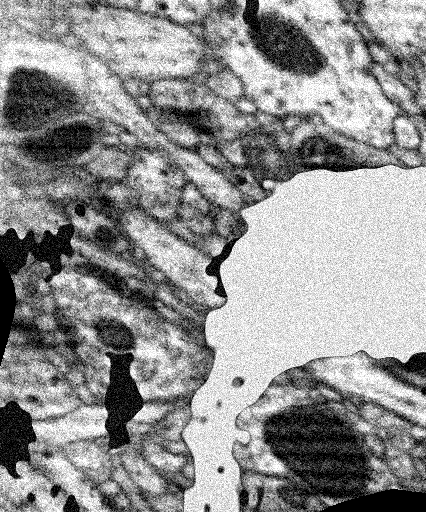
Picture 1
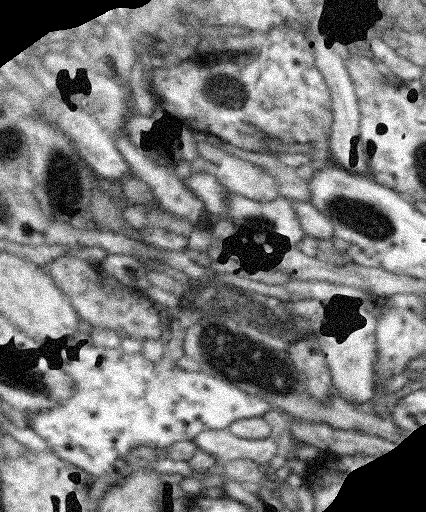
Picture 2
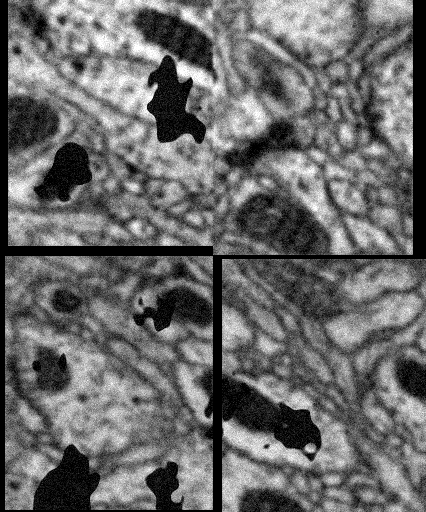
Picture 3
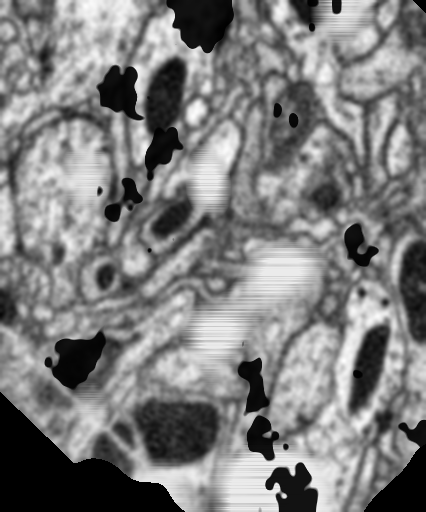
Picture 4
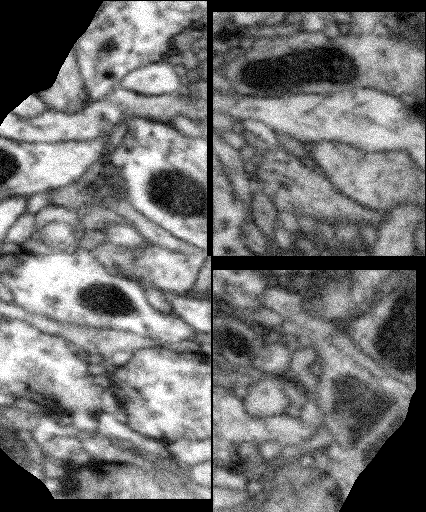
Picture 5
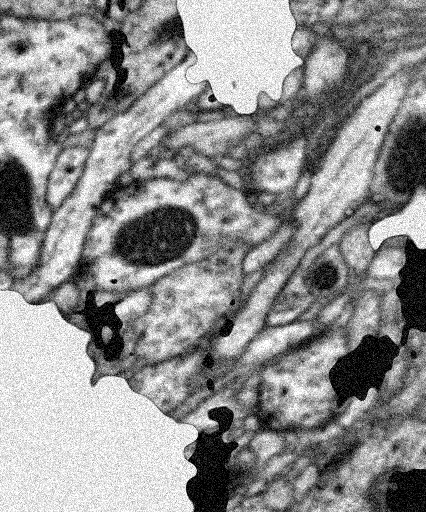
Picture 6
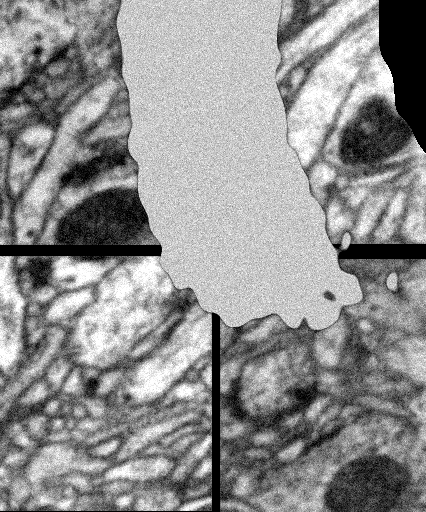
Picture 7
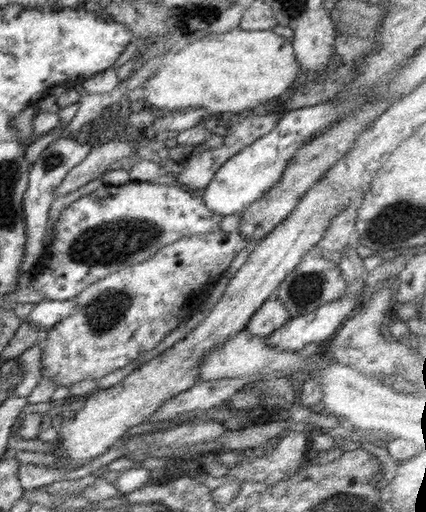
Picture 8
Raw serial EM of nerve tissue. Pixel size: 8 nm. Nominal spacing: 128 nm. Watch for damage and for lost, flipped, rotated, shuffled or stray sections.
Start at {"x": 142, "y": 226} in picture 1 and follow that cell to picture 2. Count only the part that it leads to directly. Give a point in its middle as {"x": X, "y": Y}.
{"x": 247, "y": 180}

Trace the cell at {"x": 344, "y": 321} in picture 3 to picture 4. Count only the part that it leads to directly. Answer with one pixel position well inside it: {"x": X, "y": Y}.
{"x": 363, "y": 39}

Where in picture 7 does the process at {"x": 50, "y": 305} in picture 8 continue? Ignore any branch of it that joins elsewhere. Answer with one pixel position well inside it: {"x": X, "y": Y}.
{"x": 69, "y": 304}

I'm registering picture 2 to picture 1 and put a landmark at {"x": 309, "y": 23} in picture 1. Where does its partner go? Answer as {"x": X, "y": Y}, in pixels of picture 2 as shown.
{"x": 100, "y": 433}

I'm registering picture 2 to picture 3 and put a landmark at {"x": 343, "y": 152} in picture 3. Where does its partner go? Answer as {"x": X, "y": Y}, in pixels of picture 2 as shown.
{"x": 209, "y": 448}

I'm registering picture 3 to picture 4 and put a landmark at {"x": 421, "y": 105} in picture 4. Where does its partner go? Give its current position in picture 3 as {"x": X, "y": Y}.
{"x": 395, "y": 211}

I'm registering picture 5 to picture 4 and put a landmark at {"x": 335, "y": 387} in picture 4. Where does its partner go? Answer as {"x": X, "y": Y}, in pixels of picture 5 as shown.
{"x": 387, "y": 153}

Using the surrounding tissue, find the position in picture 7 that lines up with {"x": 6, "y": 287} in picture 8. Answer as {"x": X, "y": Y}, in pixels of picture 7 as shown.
{"x": 0, "y": 290}

